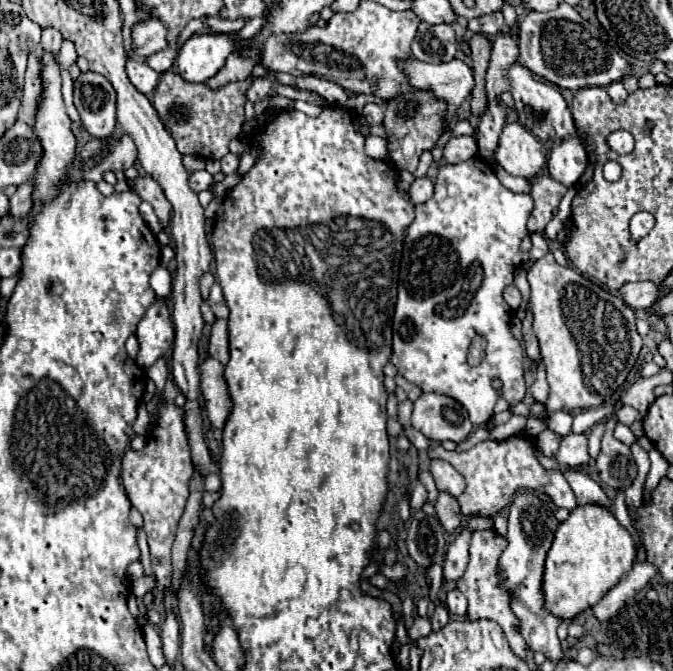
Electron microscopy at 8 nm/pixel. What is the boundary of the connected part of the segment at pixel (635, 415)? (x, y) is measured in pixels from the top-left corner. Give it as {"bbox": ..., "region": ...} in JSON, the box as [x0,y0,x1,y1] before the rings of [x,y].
{"bbox":[614,406,642,426],"region":[[[622,406],[614,416],[616,416],[616,420],[618,420],[620,424],[626,424],[626,426],[632,426],[634,422],[642,420],[640,412],[638,412],[636,408],[632,408],[632,406]]]}

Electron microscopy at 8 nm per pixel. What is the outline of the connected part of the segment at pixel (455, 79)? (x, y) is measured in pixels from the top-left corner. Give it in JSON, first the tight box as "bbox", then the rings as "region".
{"bbox":[400,58,474,124],"region":[[[412,58],[412,60],[402,60],[400,66],[414,84],[414,88],[430,90],[438,98],[446,100],[448,104],[446,124],[448,120],[454,120],[456,110],[466,98],[470,98],[474,90],[472,68],[456,58],[444,64],[422,64],[420,60]]]}

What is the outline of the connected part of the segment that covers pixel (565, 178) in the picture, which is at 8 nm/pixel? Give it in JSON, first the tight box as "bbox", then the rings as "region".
{"bbox":[548,140,588,188],"region":[[[562,140],[552,148],[548,156],[550,176],[568,188],[578,184],[586,166],[588,166],[588,156],[586,150],[582,148],[582,140]]]}

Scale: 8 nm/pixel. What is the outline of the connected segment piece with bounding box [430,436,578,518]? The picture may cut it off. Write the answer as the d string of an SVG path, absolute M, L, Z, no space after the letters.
M512 436L504 442L484 440L466 452L448 452L442 446L434 446L430 450L430 458L442 458L442 460L450 462L466 478L466 484L468 484L466 492L462 492L458 496L462 514L466 518L472 518L478 514L494 516L506 504L510 504L512 496L518 490L534 490L534 492L542 490L544 494L550 496L550 500L556 506L566 508L566 510L574 510L578 506L576 496L574 496L572 488L568 486L566 478L562 476L562 472L544 470L534 456L534 444L526 436Z

